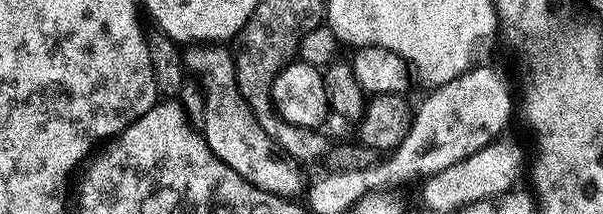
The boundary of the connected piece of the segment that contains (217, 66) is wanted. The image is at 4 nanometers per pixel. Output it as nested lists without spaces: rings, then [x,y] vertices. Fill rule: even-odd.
[[[198,44],[187,49],[190,51],[185,51],[184,54],[185,69],[198,77],[198,82],[206,93],[202,98],[200,133],[215,157],[244,180],[279,198],[290,198],[298,189],[303,189],[299,163],[280,156],[267,131],[265,134],[254,123],[253,116],[245,110],[248,104],[239,93],[238,82],[235,81],[234,56],[226,49],[222,44]]]

